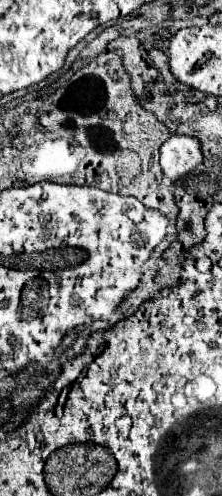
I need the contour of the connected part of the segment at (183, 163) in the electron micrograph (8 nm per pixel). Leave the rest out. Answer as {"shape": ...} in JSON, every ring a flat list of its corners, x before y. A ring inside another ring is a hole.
{"shape":[[171,136,161,146,161,168,171,180,183,178,189,170,203,162,199,140,191,136]]}

